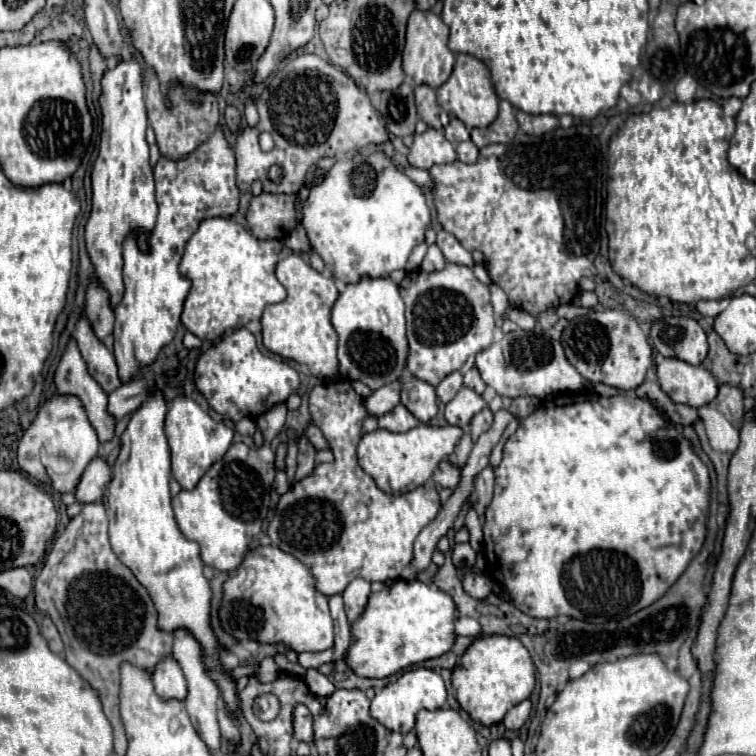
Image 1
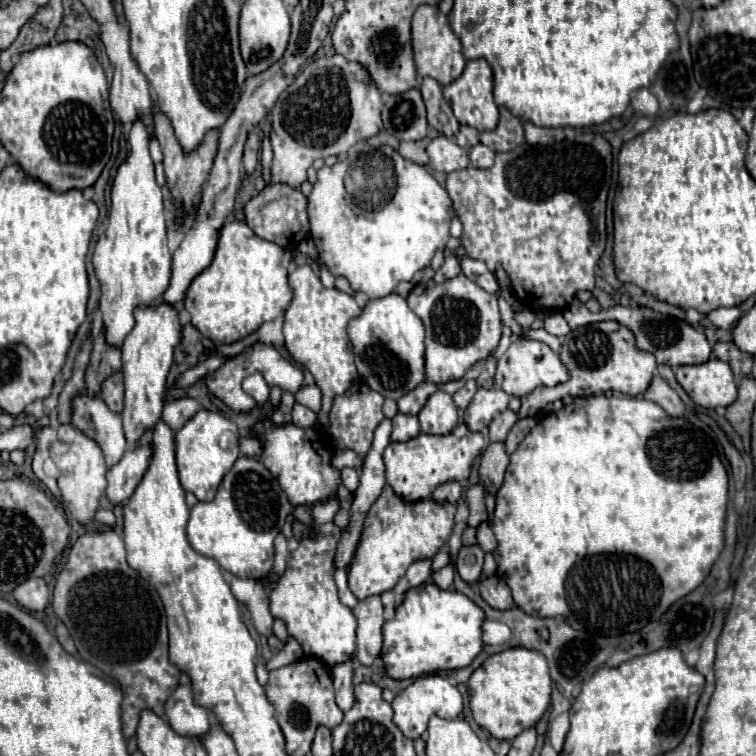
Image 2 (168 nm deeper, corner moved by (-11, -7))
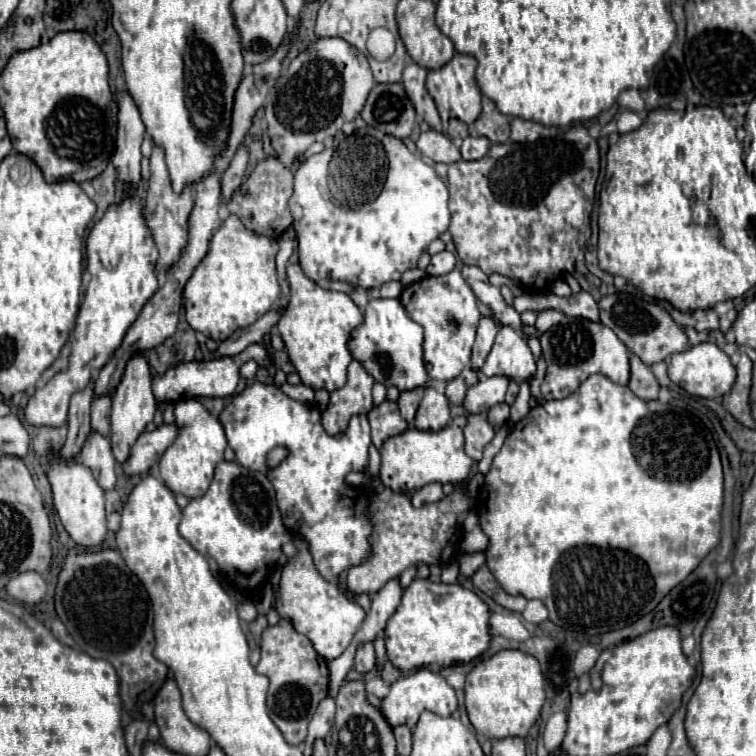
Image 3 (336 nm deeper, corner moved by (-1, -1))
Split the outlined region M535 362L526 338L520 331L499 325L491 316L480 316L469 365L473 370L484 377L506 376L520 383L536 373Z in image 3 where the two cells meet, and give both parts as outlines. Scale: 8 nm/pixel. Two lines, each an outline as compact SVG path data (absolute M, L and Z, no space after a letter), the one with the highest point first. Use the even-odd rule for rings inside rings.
M480 316L469 365L476 372L479 372L485 363L499 328L499 323L491 316Z
M500 325L479 374L484 377L506 376L520 383L536 373L535 362L522 333L509 326Z

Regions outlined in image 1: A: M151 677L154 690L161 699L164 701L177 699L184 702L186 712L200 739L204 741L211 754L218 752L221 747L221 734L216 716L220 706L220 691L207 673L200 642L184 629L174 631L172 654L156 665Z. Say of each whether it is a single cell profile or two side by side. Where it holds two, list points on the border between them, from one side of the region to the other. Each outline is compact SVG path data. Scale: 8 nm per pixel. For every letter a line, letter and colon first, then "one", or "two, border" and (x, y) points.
A: two, border (170, 656), (181, 668), (186, 683), (187, 694), (184, 701)

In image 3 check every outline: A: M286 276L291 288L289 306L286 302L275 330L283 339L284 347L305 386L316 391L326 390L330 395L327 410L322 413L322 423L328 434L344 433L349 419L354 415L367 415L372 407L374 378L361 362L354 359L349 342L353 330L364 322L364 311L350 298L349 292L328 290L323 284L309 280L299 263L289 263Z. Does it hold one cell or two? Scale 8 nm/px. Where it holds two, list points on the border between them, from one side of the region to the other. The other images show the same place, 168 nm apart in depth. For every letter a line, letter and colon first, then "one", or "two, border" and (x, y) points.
A: two, border (354, 359), (347, 366), (345, 382), (330, 393)

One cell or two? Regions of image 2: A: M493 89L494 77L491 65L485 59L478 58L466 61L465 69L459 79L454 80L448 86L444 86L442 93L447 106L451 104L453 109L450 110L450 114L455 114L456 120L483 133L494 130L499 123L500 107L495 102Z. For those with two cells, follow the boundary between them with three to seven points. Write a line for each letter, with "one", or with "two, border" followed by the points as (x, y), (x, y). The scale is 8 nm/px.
A: one

